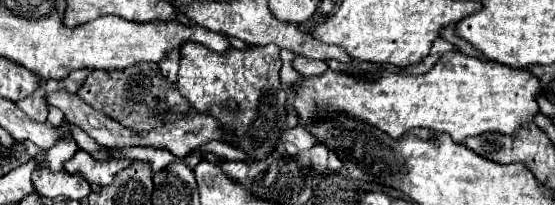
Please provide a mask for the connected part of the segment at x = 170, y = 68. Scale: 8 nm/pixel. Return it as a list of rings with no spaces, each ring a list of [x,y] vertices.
[[[172,51],[168,53],[168,57],[164,61],[160,61],[160,71],[162,75],[170,81],[170,83],[176,83],[176,73],[178,73],[178,61],[180,61],[180,53],[178,51]]]

